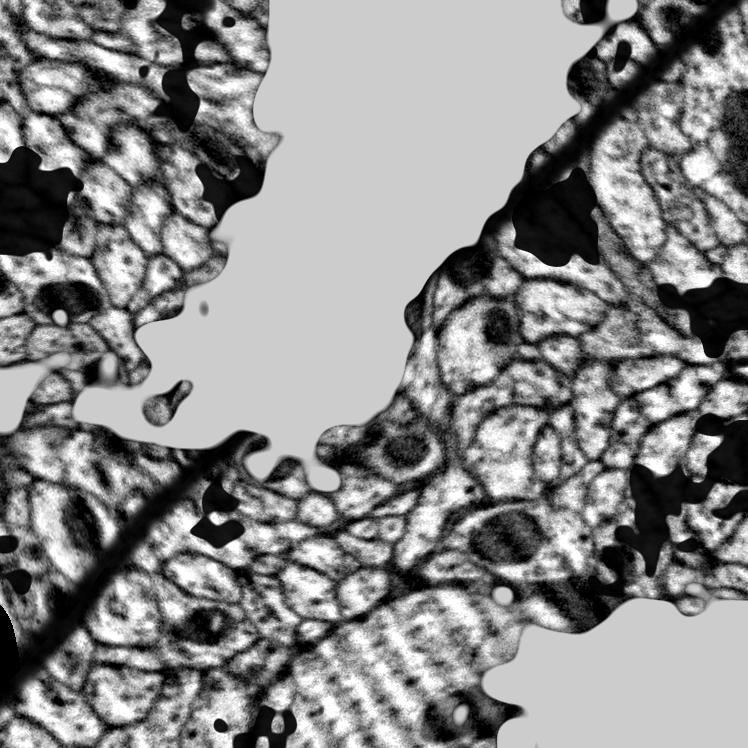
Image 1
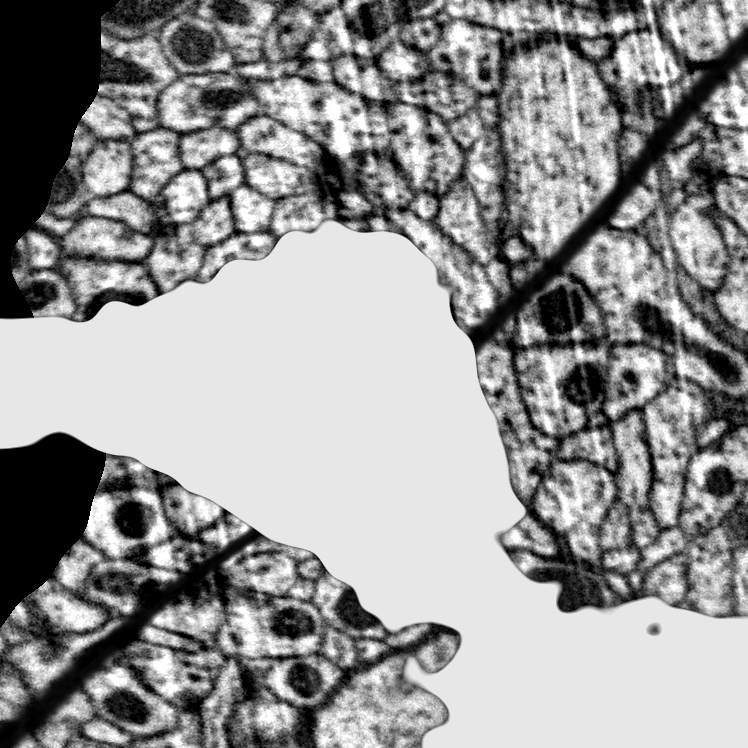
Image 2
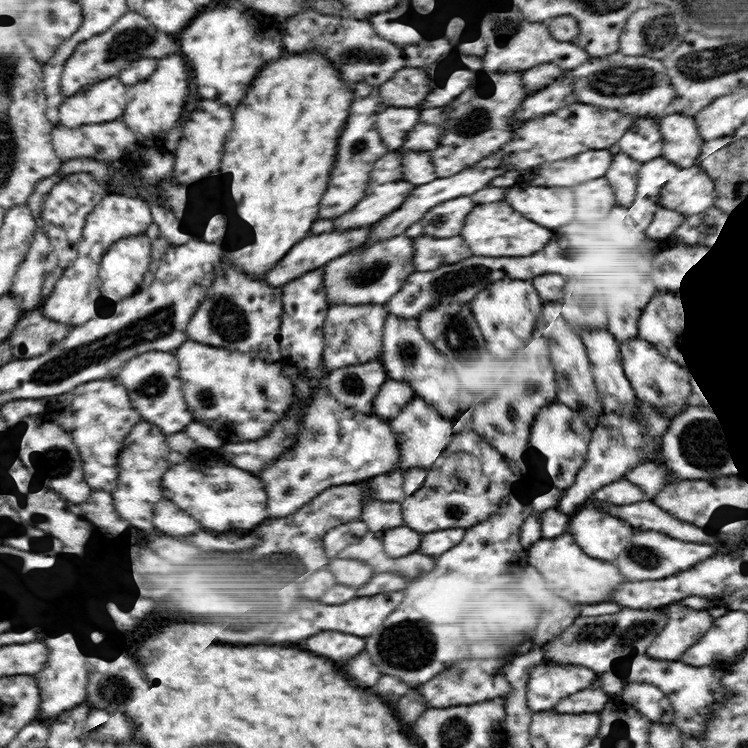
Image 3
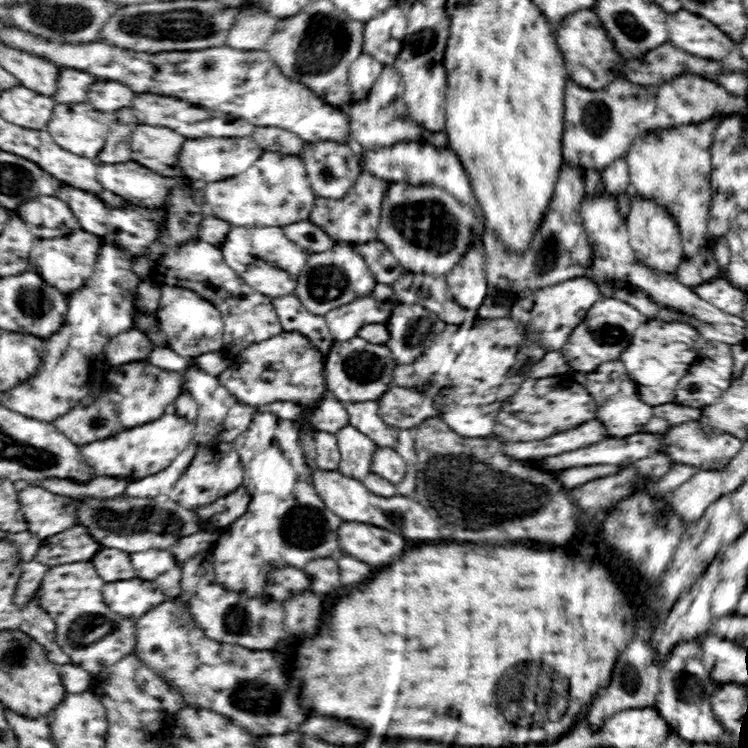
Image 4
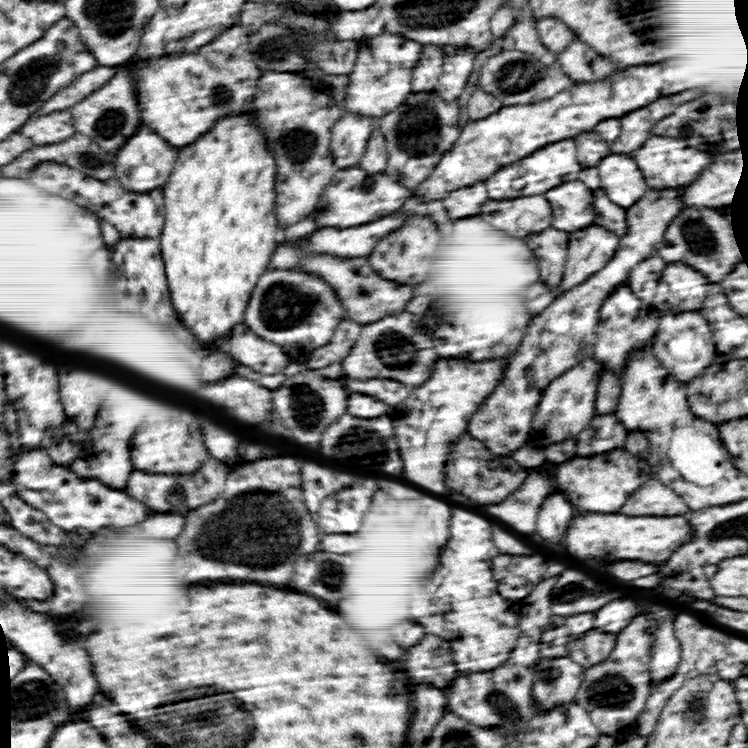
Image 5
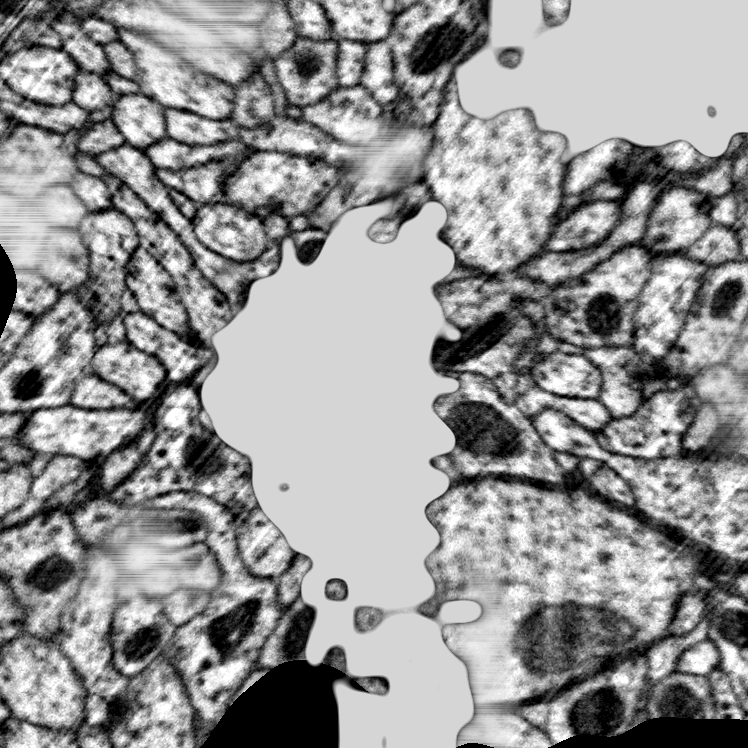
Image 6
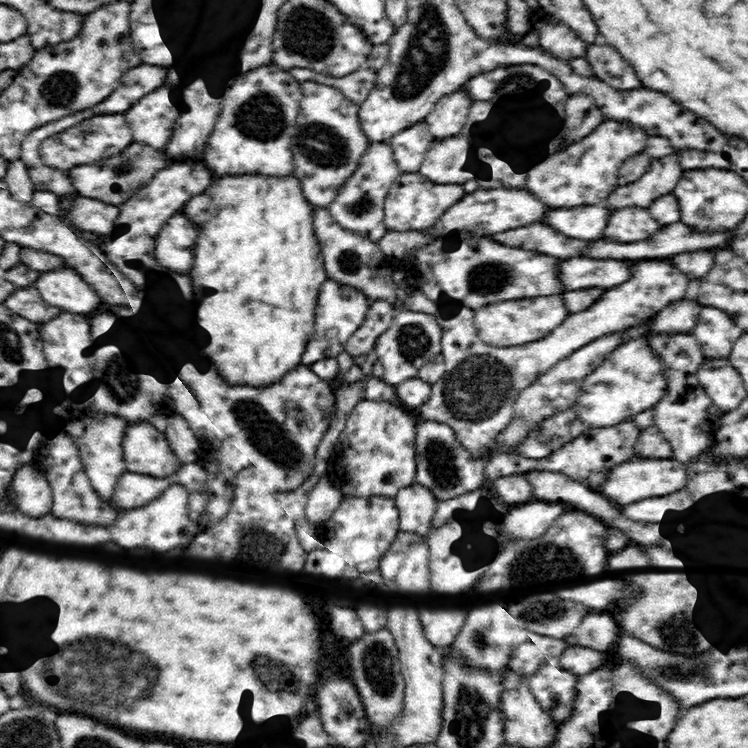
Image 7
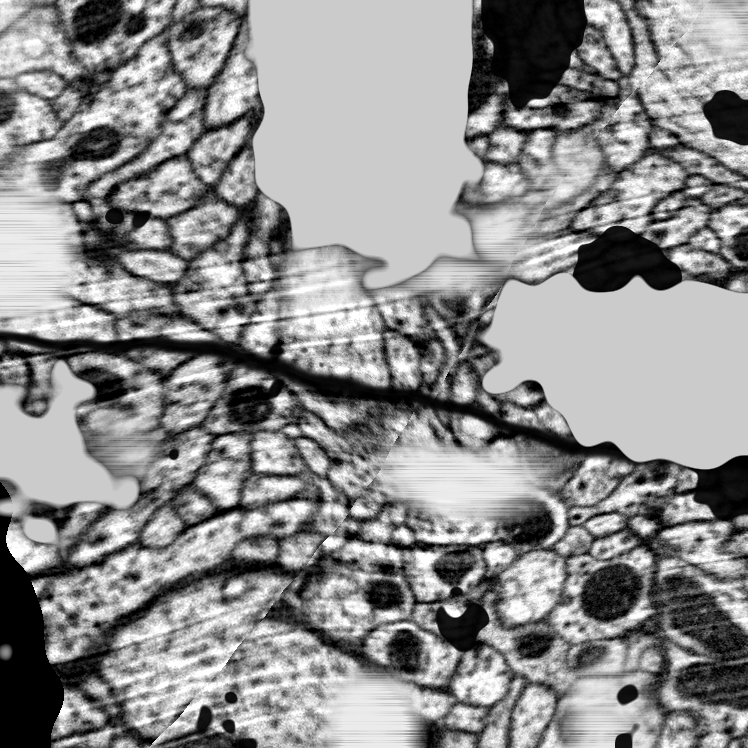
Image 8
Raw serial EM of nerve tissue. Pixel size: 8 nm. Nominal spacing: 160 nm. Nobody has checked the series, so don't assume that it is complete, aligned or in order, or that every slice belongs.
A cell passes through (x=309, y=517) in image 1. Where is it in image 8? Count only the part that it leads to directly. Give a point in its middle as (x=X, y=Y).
(x=499, y=556)

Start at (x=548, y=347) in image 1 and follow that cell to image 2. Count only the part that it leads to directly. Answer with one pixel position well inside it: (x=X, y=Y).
(x=636, y=473)

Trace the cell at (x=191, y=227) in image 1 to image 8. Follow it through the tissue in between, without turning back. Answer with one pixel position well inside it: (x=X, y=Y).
(x=686, y=259)

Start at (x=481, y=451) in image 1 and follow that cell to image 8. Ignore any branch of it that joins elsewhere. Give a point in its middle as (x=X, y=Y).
(x=274, y=454)

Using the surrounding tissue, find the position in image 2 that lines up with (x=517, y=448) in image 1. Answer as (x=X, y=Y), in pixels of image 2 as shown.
(x=581, y=513)

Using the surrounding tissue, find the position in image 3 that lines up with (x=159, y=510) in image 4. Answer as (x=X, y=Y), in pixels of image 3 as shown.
(x=554, y=635)

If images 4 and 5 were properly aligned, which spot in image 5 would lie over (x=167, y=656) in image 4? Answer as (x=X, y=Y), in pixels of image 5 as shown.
(x=548, y=722)

